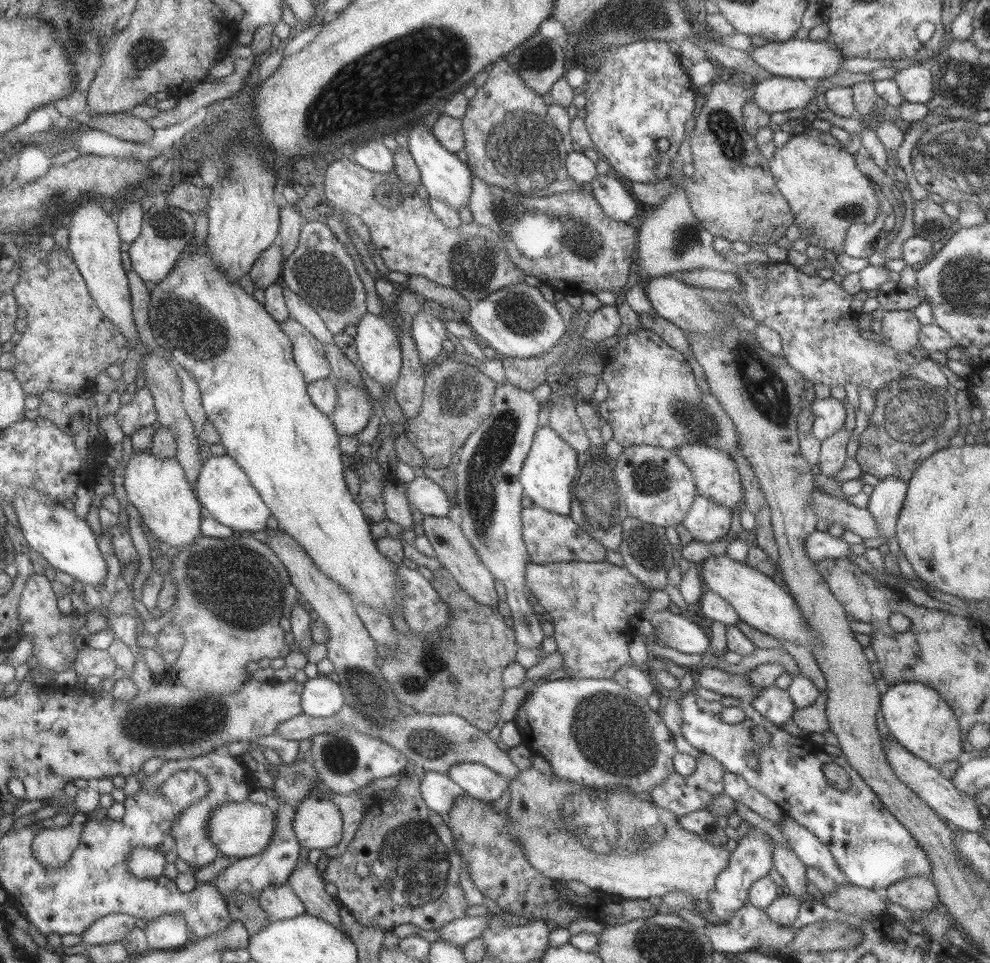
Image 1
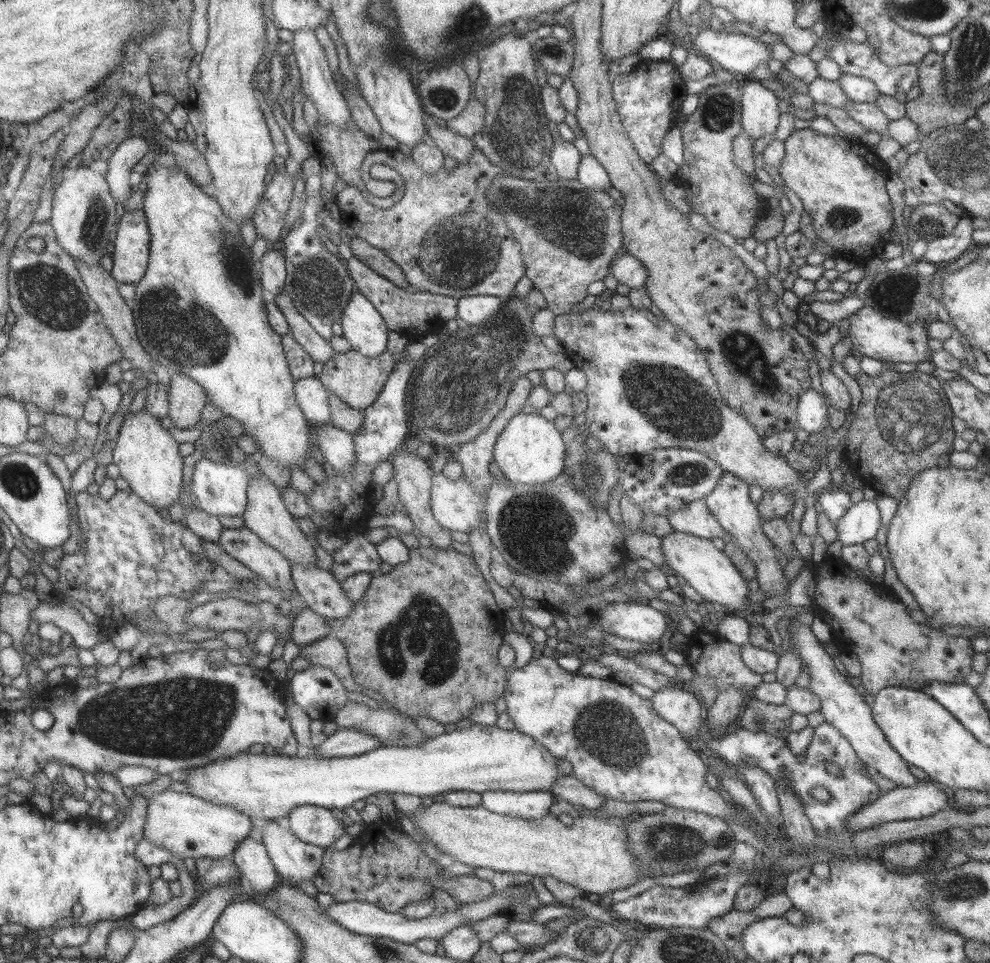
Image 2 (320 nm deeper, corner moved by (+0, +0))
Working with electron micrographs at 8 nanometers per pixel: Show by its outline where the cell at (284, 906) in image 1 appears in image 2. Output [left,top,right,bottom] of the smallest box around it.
[231,837,280,893]

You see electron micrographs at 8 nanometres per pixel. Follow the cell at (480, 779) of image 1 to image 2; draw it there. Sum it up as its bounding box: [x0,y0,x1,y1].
[480,790,552,821]

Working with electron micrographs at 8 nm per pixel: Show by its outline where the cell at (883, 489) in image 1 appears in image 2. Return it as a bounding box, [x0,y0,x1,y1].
[833,499,881,546]

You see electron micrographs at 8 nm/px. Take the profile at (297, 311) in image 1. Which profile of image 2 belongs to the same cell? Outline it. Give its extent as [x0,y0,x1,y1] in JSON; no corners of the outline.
[258,247,286,296]

